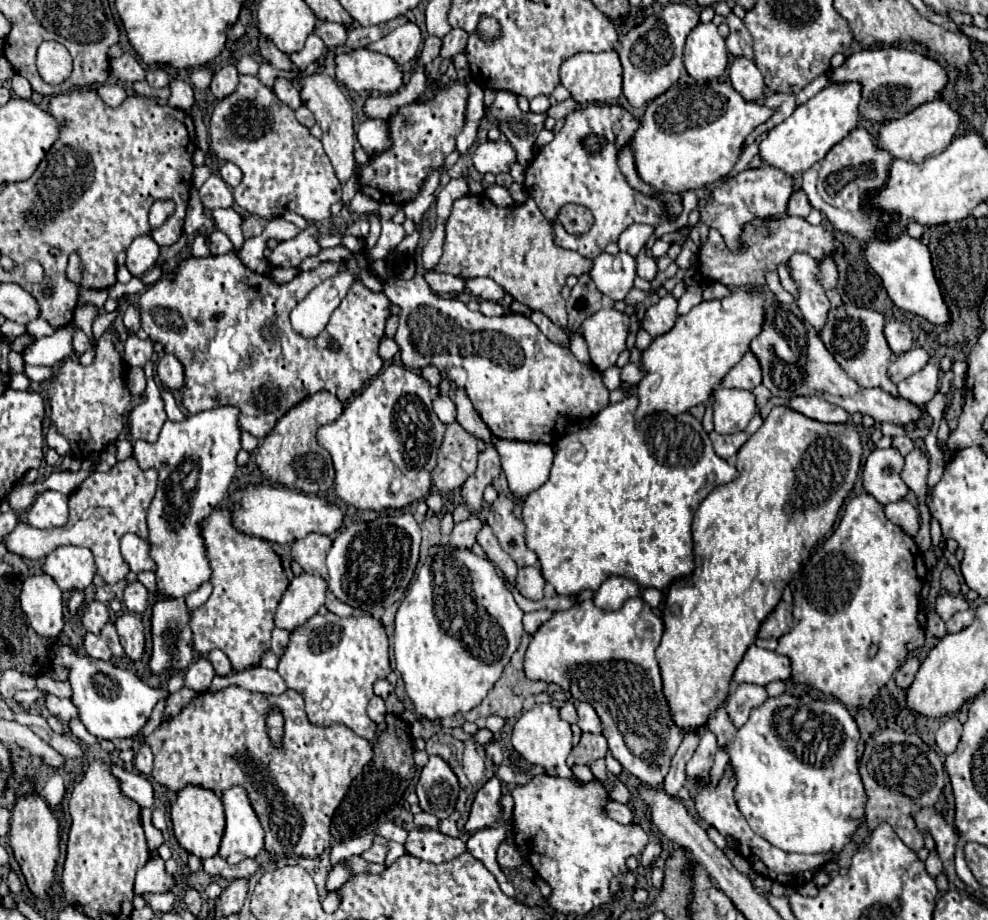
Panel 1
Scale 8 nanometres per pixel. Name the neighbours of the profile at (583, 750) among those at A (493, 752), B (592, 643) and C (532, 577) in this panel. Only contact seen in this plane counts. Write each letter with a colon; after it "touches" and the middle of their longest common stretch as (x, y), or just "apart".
A: apart
B: touches (605, 739)
C: apart

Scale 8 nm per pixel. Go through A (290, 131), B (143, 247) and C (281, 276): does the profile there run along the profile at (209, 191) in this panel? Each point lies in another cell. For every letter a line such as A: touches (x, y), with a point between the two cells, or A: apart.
A: touches (233, 197)
B: apart
C: apart

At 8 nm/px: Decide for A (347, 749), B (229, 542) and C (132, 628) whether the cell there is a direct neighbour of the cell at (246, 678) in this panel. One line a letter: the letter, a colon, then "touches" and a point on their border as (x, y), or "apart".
A: touches (248, 690)
B: touches (245, 668)
C: apart

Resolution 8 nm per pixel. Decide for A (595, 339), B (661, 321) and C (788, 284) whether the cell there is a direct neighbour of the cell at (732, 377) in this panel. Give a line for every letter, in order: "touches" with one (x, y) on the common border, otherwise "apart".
A: apart
B: apart
C: apart

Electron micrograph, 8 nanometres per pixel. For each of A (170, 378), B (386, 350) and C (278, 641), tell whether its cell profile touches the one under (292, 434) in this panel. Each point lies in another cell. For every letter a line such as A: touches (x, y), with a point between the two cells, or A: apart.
A: apart
B: apart
C: apart

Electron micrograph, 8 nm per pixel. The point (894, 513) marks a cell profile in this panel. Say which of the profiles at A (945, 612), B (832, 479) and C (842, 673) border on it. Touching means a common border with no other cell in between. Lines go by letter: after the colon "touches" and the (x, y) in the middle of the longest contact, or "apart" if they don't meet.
A: apart
B: apart
C: touches (896, 523)

